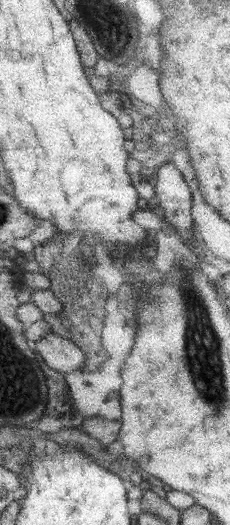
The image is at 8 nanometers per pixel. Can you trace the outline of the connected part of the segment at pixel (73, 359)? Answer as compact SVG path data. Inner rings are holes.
M51 332L34 345L35 350L51 369L65 374L70 371L85 370L84 363L87 355L73 339Z

